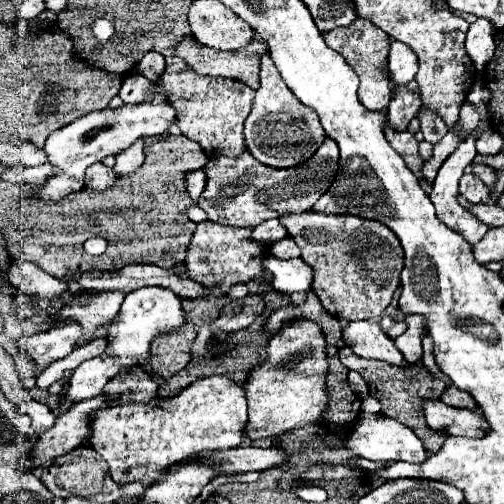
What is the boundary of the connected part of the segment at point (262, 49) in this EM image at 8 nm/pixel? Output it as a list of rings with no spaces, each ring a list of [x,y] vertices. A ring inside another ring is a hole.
[[[184,38],[176,48],[176,56],[186,60],[194,72],[202,76],[224,76],[240,80],[242,84],[256,90],[260,86],[260,56],[268,52],[266,44],[252,40],[246,48],[234,52],[220,52],[202,44],[196,44],[192,38]]]

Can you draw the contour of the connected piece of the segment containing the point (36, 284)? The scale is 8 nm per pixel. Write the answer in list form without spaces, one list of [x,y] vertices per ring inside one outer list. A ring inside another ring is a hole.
[[[12,260],[8,278],[18,290],[36,294],[36,296],[42,296],[48,300],[58,300],[58,298],[62,298],[64,292],[68,292],[66,282],[42,272],[42,268],[38,268],[36,264],[24,262],[24,260]]]

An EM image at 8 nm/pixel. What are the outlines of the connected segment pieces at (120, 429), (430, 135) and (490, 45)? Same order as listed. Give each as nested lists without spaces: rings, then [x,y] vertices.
[[[210,376],[200,378],[192,386],[184,388],[174,398],[154,398],[146,404],[122,404],[108,406],[102,412],[94,412],[90,418],[90,440],[88,444],[108,462],[108,472],[116,484],[128,482],[154,482],[158,474],[166,472],[170,466],[190,460],[192,456],[204,450],[228,450],[246,446],[246,438],[242,436],[242,428],[248,422],[246,414],[246,398],[238,384],[234,384],[226,376]]]
[[[422,108],[418,112],[418,120],[420,120],[420,130],[424,134],[424,140],[427,142],[436,144],[448,132],[448,127],[442,118],[428,108]]]
[[[478,18],[474,24],[470,24],[466,36],[466,52],[478,70],[484,70],[488,60],[494,56],[494,48],[494,26],[488,20]]]

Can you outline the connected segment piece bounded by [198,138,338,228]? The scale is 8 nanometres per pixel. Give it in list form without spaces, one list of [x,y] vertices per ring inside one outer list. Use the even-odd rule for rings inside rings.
[[[330,138],[324,140],[324,144],[308,162],[286,170],[272,170],[270,166],[264,166],[254,160],[250,152],[244,152],[244,156],[236,160],[220,156],[206,164],[208,182],[206,190],[198,200],[198,206],[208,214],[212,222],[238,228],[254,228],[272,216],[280,218],[284,214],[308,212],[312,204],[316,204],[316,200],[330,188],[332,180],[336,178],[336,172],[338,152],[336,144],[332,144]]]

